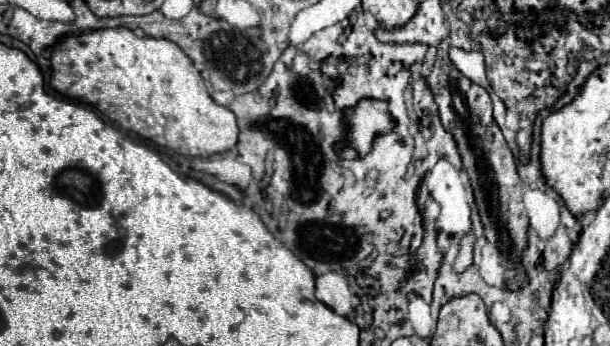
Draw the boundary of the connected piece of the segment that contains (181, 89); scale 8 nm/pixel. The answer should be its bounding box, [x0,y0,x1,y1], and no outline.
[50,27,238,157]

